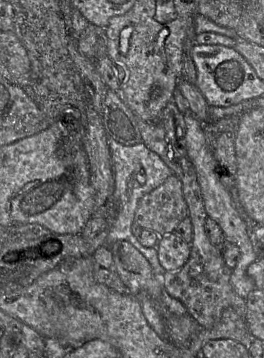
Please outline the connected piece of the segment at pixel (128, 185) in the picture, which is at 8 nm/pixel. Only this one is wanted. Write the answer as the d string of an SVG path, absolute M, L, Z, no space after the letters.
M107 138L107 143L114 175L114 192L109 212L101 214L108 219L108 235L102 246L109 246L116 241L129 242L148 260L155 275L162 279L165 270L159 263L156 247L142 246L133 236L131 226L134 223L134 214L139 200L162 184L167 177L173 174L173 171L166 166L158 154L151 151L142 142L134 145L123 145L113 138Z

